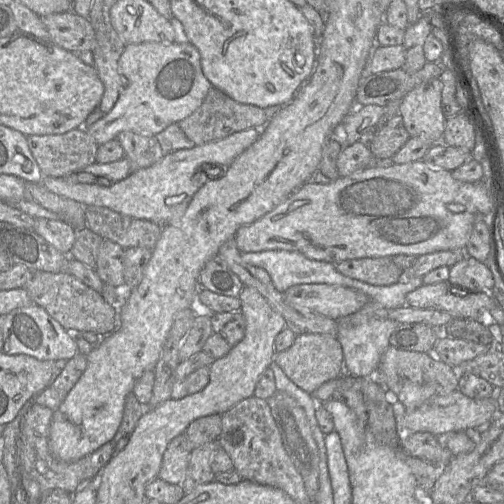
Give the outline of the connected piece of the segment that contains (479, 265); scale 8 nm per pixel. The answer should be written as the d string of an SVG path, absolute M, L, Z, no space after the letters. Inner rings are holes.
M465 257L450 267L447 280L453 288L471 292L490 292L494 286L494 278L486 262Z

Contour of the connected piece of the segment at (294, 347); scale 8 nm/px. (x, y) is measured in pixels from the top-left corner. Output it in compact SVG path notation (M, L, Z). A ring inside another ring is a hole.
M296 335L293 344L287 350L274 354L273 361L295 385L309 394L325 382L344 373L343 352L336 336Z

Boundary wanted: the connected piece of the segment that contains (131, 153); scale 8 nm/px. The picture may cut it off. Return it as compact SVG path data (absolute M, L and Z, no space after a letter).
M123 131L116 138L125 151L131 171L149 167L165 155L155 136L143 136L130 131Z

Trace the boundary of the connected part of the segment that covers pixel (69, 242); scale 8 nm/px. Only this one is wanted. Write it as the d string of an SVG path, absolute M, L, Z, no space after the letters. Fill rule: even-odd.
M35 219L34 231L59 252L69 256L75 242L75 228L64 220Z

